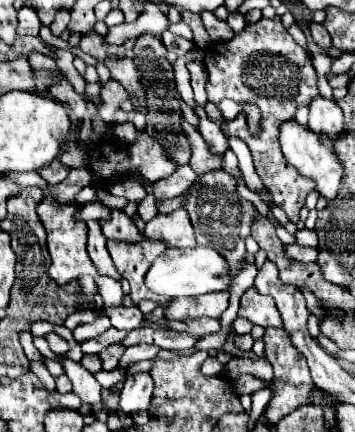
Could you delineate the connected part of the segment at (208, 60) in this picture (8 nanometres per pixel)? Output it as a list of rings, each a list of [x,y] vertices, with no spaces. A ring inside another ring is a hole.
[[[280,17],[260,19],[256,23],[248,23],[240,33],[234,33],[232,41],[220,41],[220,45],[210,43],[204,49],[204,67],[208,71],[206,93],[208,101],[220,103],[224,97],[232,101],[258,103],[260,99],[298,99],[300,105],[310,105],[314,97],[318,97],[318,73],[312,65],[312,55],[300,47],[284,29]]]

